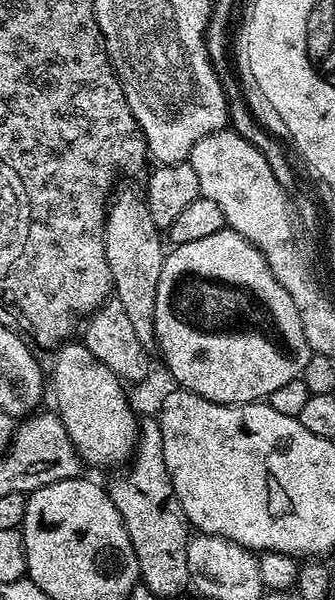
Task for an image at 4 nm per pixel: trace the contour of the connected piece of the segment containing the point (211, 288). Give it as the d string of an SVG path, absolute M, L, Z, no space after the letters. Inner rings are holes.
M226 227L217 231L217 235L209 235L205 239L197 239L193 243L174 246L164 256L161 279L157 283L155 343L157 353L163 356L163 361L167 364L167 369L171 372L171 377L175 380L174 384L178 388L187 389L218 405L250 405L262 402L269 395L273 395L273 391L277 391L277 387L289 383L289 379L302 377L305 363L309 363L312 355L309 343L305 339L305 327L301 327L301 315L297 311L297 306L293 303L289 291L285 291L285 287L281 287L281 283L277 283L265 255L253 243L246 241L240 233L235 233Z

